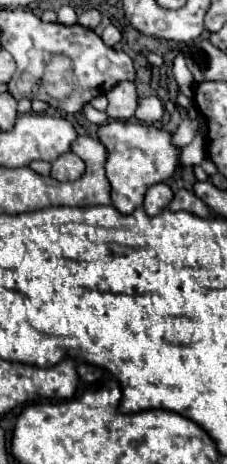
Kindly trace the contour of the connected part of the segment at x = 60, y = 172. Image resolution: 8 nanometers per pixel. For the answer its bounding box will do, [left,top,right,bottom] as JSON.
[51,153,85,181]

